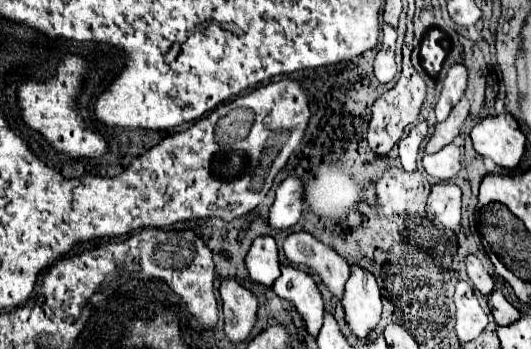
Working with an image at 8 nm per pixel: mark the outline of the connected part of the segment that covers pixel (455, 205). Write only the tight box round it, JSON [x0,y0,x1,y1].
[428,184,462,228]

